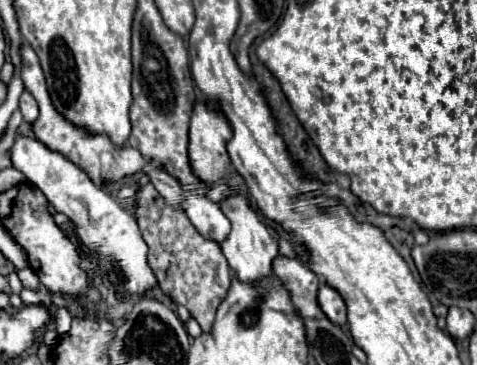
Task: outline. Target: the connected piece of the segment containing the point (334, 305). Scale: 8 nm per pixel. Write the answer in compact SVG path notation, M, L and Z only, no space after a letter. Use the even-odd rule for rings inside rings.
M321 284L319 286L319 306L321 306L321 310L327 314L327 318L331 322L335 322L339 326L343 326L347 322L347 306L345 306L345 300L329 284Z

